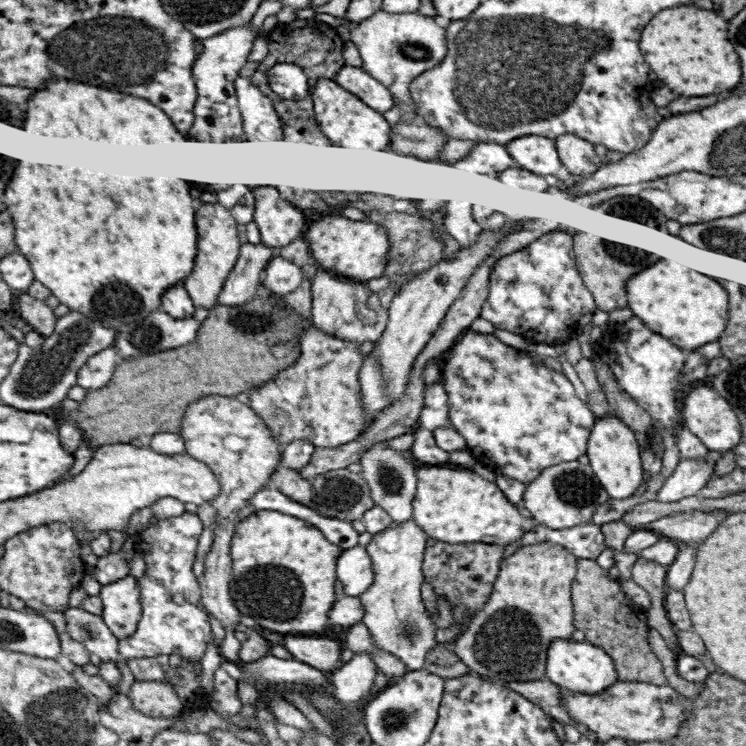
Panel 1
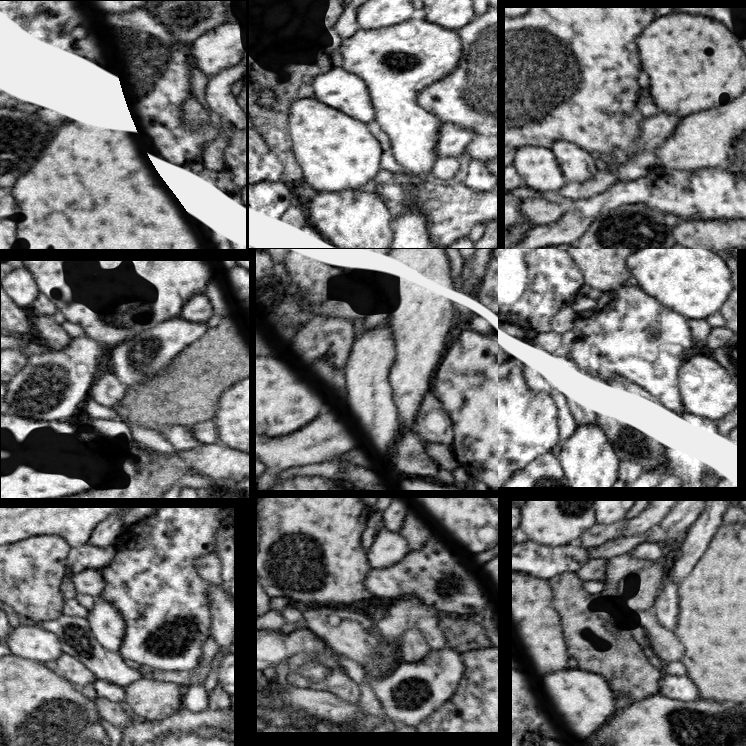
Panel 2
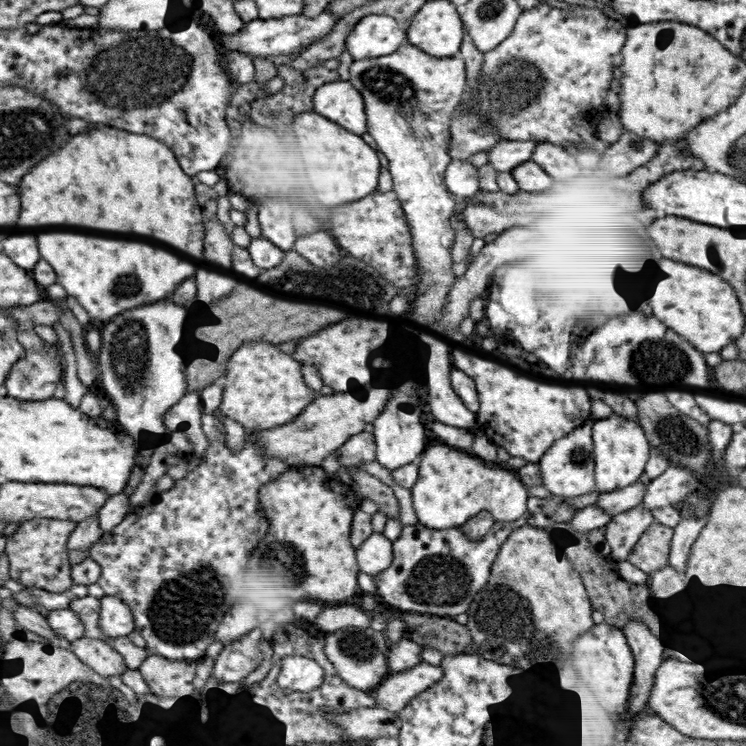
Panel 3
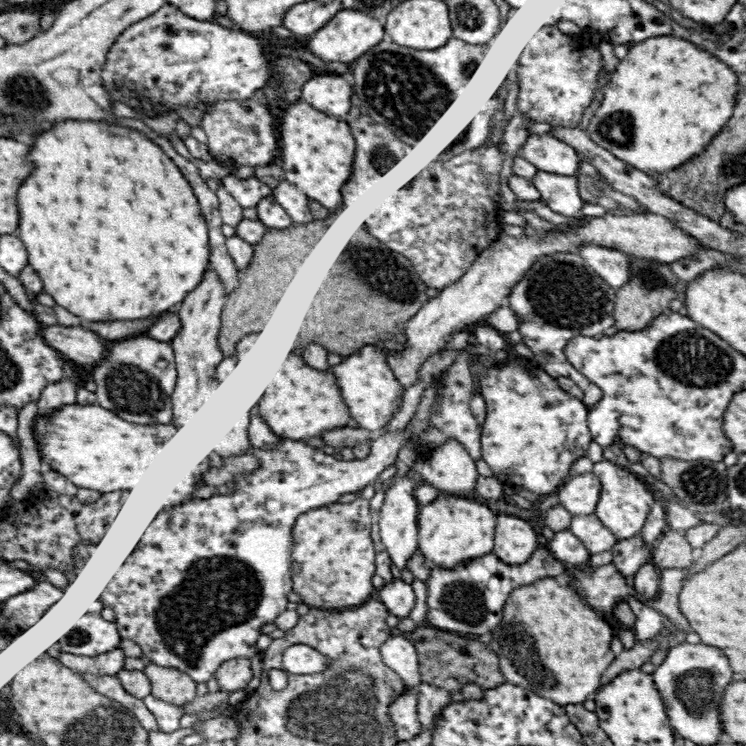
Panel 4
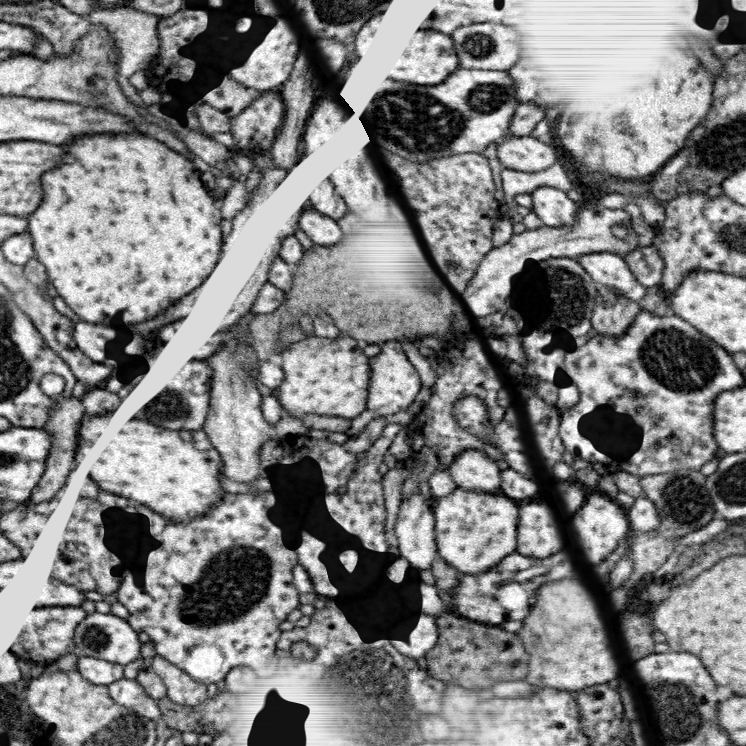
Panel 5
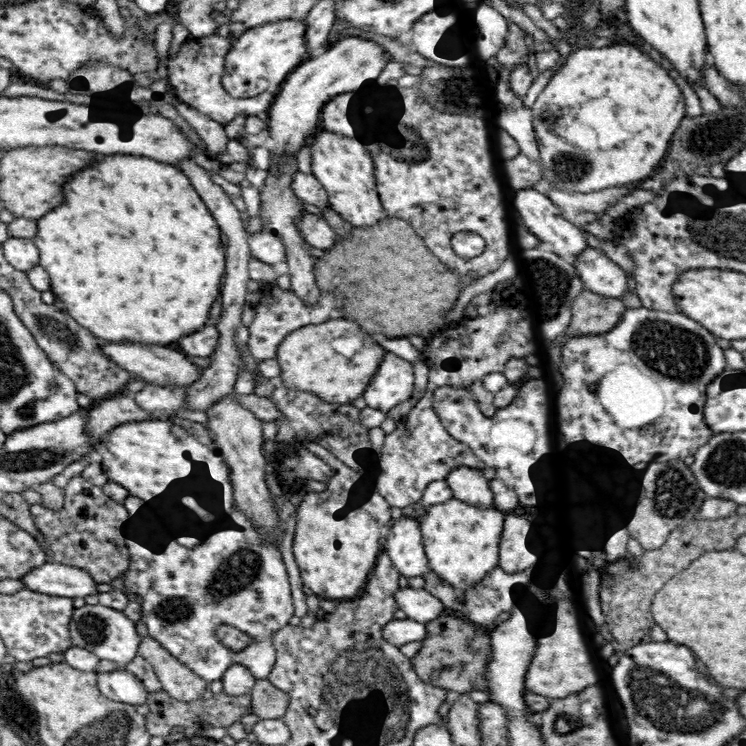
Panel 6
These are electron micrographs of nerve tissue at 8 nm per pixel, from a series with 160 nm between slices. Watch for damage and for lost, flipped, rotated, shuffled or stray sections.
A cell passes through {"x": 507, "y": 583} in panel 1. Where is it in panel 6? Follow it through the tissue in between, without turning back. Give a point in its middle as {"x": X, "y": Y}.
{"x": 575, "y": 652}

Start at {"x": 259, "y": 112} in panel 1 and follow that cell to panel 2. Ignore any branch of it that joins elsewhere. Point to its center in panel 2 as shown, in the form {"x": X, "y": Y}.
{"x": 218, "y": 98}

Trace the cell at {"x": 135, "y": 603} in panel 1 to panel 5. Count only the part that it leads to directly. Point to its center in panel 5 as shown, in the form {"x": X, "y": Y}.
{"x": 99, "y": 672}

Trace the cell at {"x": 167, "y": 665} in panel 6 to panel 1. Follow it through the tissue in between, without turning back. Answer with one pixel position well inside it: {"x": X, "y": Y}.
{"x": 154, "y": 699}

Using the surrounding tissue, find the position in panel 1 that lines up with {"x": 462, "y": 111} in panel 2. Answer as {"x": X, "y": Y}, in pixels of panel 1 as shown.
{"x": 464, "y": 107}

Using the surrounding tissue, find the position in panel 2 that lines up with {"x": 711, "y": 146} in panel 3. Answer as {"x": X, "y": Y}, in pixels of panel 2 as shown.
{"x": 722, "y": 137}

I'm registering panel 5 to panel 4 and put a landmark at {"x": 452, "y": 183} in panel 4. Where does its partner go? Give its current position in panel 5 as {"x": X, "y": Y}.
{"x": 444, "y": 196}

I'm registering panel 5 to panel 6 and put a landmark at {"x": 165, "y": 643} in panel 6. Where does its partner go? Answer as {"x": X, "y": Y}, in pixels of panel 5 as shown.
{"x": 174, "y": 650}

